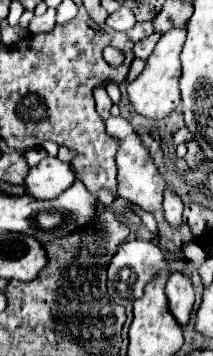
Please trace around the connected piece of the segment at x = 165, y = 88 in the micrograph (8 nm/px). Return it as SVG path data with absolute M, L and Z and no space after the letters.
M181 28L165 32L159 38L151 56L147 58L143 72L137 76L135 82L131 82L127 86L127 98L129 98L135 114L151 118L151 120L163 120L179 106L179 102L181 102L181 94L179 94L179 78L181 78L179 52L183 48L183 40L185 40L185 30L181 30Z

